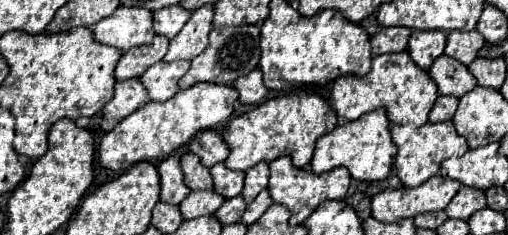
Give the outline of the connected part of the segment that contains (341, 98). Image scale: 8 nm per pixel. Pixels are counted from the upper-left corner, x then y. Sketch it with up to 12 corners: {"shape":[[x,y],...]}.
{"shape":[[409,51],[373,57],[339,77],[329,103],[347,121],[385,107],[393,123],[425,125],[437,95]]}

